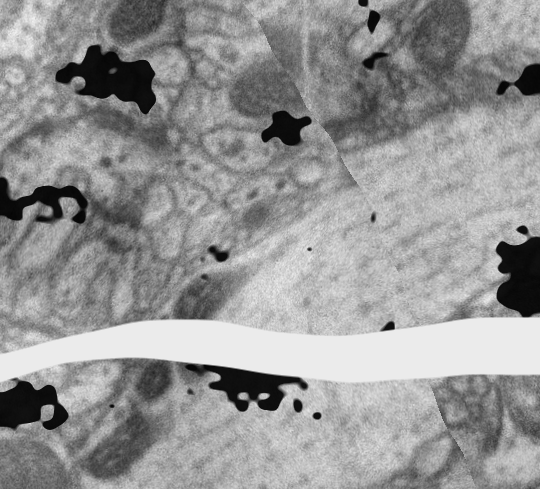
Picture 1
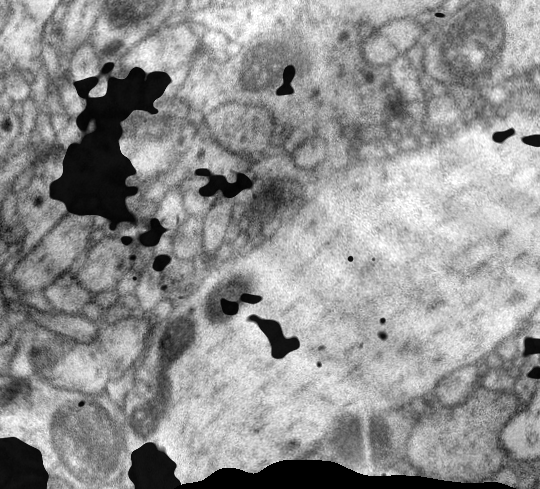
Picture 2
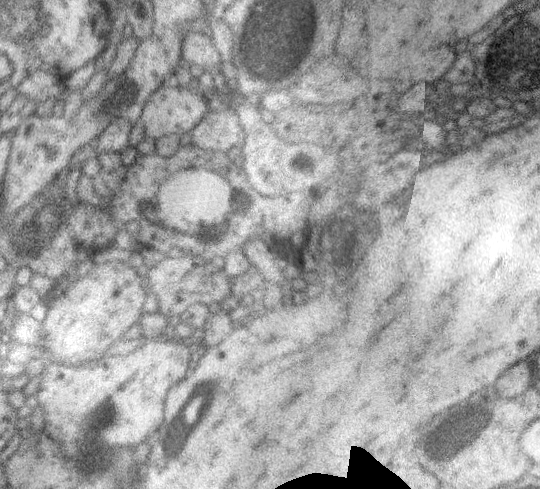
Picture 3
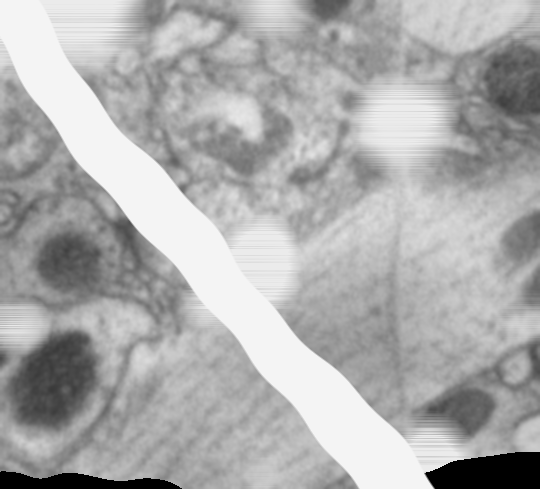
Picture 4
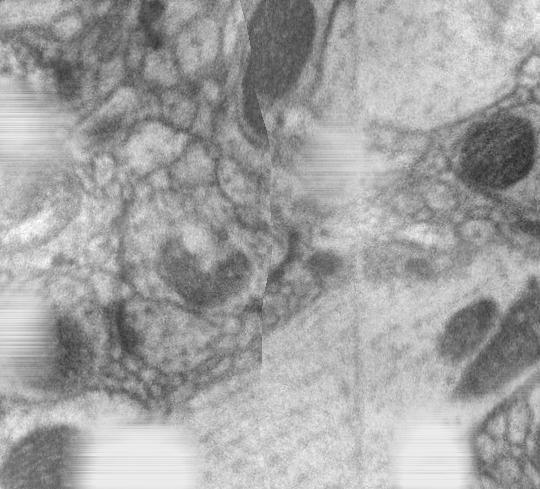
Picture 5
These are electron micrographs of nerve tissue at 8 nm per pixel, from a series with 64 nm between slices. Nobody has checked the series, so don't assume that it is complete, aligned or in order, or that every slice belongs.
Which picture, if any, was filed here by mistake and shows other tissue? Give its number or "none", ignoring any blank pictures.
none

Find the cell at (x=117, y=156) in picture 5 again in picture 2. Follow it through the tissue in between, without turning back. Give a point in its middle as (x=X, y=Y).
(x=169, y=49)

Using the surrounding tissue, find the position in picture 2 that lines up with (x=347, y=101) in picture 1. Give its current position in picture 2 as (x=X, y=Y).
(x=367, y=105)

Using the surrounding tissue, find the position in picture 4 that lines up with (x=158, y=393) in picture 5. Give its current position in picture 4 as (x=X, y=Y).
(x=169, y=307)

